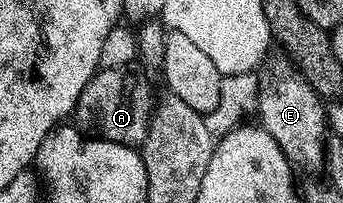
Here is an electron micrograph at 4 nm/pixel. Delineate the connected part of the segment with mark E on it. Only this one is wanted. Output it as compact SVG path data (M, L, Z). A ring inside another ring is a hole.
M290 69L290 71L283 72L282 75L269 75L267 77L265 75L260 80L260 96L256 114L259 118L261 117L259 119L260 126L264 127L267 133L271 133L271 137L275 137L279 149L283 149L283 153L294 168L301 170L302 167L305 171L324 172L325 144L327 142L327 107L322 96L318 95L317 91L305 80L302 74Z

